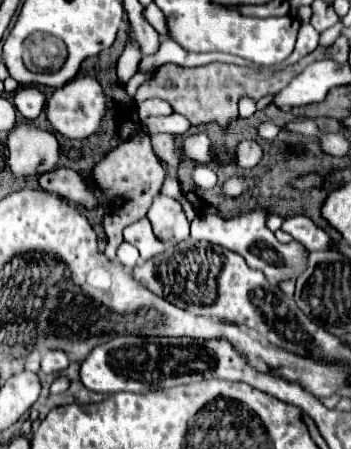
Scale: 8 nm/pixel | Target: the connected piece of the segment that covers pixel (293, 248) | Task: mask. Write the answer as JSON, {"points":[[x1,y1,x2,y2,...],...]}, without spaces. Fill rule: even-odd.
{"points":[[255,208,249,214,241,214,235,218,221,218,218,215,198,214,190,223,191,237,194,241,213,242,219,244,223,248,235,250,237,254,243,254,243,258,247,258,247,264,255,270,263,270,263,274,267,274,267,278,271,278,271,282,283,282,283,280,297,280,301,276,301,272,305,272,307,268,307,260,309,260,309,250,301,244,301,242,279,242,273,232,265,226,267,224,267,216,269,212,265,208]]}

